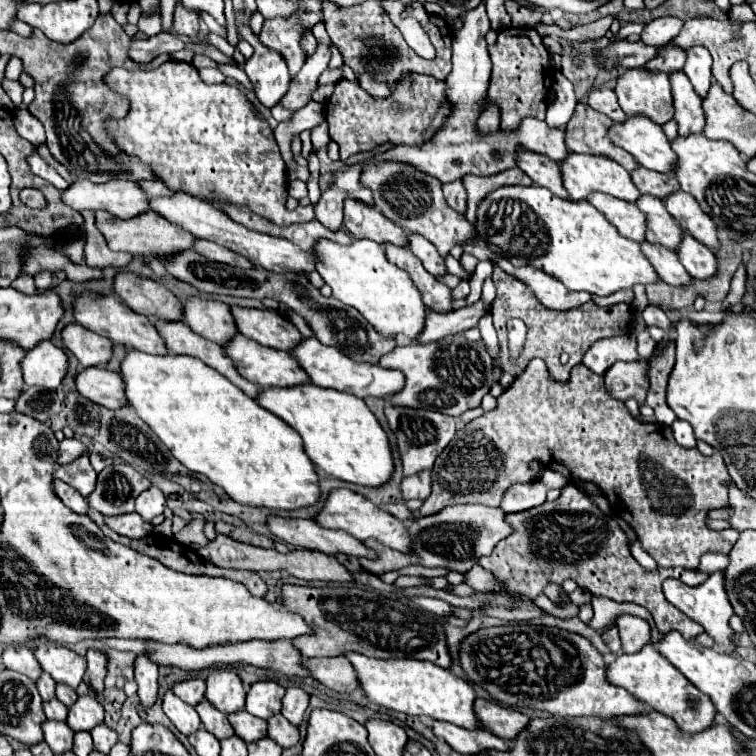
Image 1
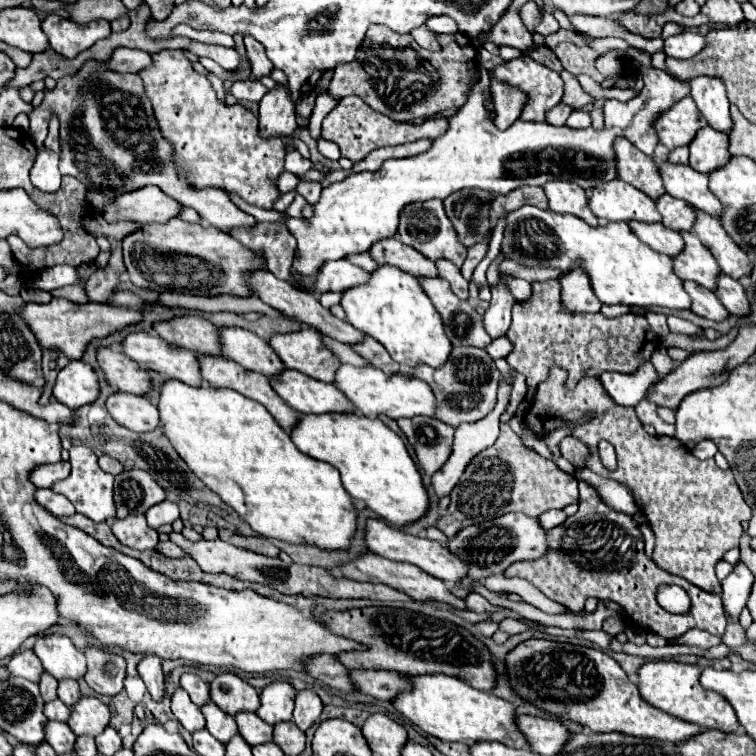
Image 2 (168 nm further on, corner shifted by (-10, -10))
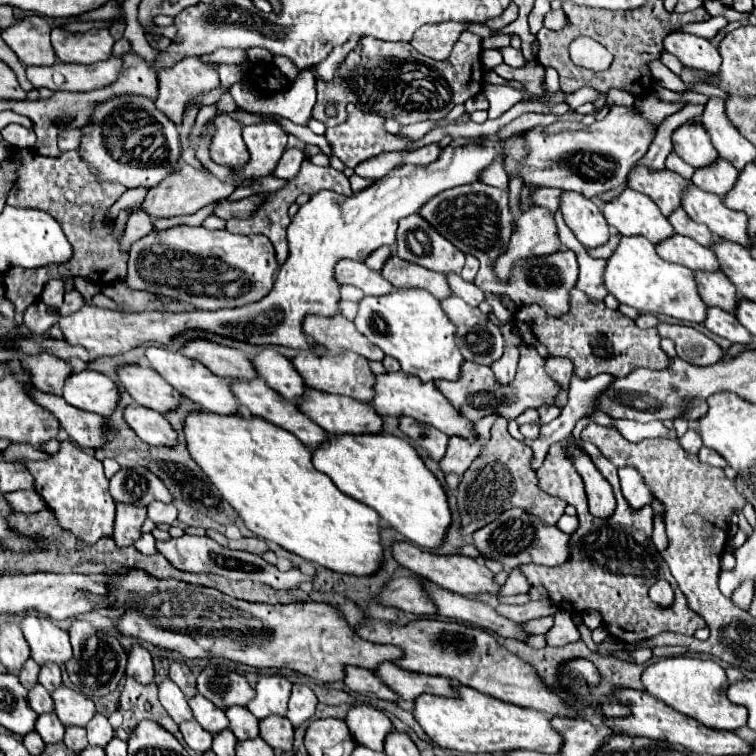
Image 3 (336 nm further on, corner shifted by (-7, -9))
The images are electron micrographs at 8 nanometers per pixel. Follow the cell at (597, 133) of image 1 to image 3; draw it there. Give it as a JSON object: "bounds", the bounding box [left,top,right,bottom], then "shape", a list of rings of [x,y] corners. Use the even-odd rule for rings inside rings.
{"bounds":[627,167,691,217],"shape":[[[635,167],[629,173],[627,183],[631,189],[651,197],[665,217],[669,217],[675,209],[681,207],[683,191],[685,187],[691,185],[691,181],[685,181],[679,175],[673,175],[671,171],[651,171],[649,173],[649,171],[641,171],[639,167]]]}

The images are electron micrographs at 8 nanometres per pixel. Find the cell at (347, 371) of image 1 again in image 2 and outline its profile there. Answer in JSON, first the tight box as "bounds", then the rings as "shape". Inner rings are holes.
{"bounds":[334,364,434,420],"shape":[[[340,364],[334,376],[336,388],[350,400],[350,404],[362,412],[364,416],[378,416],[386,414],[394,420],[398,418],[410,418],[410,416],[434,416],[434,394],[430,386],[412,376],[386,376],[382,370],[372,368],[372,366],[362,366],[356,368],[352,364]]]}

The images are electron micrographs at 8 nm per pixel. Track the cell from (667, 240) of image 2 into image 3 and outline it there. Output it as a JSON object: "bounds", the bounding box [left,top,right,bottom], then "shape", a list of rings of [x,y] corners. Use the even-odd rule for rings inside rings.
{"bounds":[657,235,719,271],"shape":[[[673,235],[673,239],[665,239],[665,243],[657,245],[657,253],[669,263],[681,263],[693,271],[719,271],[719,261],[711,249],[685,239],[683,235]]]}

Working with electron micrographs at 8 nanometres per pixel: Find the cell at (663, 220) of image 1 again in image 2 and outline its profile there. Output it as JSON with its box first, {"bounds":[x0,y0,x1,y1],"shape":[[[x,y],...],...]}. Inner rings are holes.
{"bounds":[672,230,720,290],"shape":[[[682,230],[680,236],[684,238],[684,250],[672,256],[672,264],[676,274],[682,280],[694,280],[708,290],[716,288],[716,276],[720,274],[720,266],[716,264],[714,256],[708,248],[698,240],[694,232]]]}

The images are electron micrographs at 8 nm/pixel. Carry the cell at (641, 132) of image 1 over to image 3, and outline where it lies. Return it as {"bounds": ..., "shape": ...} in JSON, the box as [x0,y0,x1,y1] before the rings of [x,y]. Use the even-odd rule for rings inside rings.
{"bounds":[683,185,751,249],"shape":[[[689,185],[683,195],[683,209],[695,223],[707,225],[713,235],[751,249],[747,215],[727,209],[717,195],[709,195],[707,191],[699,191],[697,187]]]}

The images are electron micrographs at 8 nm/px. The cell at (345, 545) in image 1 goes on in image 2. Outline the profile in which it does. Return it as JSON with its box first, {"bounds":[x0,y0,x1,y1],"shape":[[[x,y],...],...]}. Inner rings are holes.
{"bounds":[338,552,466,608],"shape":[[[364,552],[360,554],[360,558],[356,560],[350,560],[350,562],[344,562],[338,566],[340,574],[344,574],[346,578],[354,578],[354,580],[360,580],[360,582],[380,582],[380,584],[386,584],[386,586],[392,586],[404,594],[408,594],[412,600],[426,600],[426,598],[432,598],[432,600],[440,600],[440,602],[448,602],[456,608],[466,608],[464,602],[456,596],[450,594],[450,590],[446,588],[446,584],[440,580],[440,578],[434,578],[430,574],[426,574],[422,568],[410,564],[410,562],[396,562],[396,560],[388,560],[388,558],[382,558],[374,552]]]}

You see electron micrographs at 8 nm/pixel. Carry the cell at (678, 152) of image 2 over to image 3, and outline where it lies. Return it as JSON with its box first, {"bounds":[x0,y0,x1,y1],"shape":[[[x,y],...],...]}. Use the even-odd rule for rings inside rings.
{"bounds":[665,151,695,179],"shape":[[[675,151],[669,153],[669,157],[667,157],[667,161],[665,161],[665,167],[667,167],[669,171],[681,175],[683,179],[691,179],[693,173],[695,173],[695,169],[689,167],[689,163],[685,163],[685,161],[675,153]]]}

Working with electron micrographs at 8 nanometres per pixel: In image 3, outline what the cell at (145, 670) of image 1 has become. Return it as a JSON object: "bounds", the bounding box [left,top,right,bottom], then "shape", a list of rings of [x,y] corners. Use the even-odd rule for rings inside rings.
{"bounds":[127,643,155,683],"shape":[[[139,643],[131,645],[129,651],[129,663],[127,663],[127,675],[137,679],[139,683],[151,683],[155,673],[153,673],[153,661],[151,655],[145,647],[141,647]]]}

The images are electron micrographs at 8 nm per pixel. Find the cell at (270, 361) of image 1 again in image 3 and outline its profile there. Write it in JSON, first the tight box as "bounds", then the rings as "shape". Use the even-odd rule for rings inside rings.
{"bounds":[297,389,383,435],"shape":[[[309,389],[297,405],[331,435],[375,435],[383,431],[383,417],[371,403]]]}

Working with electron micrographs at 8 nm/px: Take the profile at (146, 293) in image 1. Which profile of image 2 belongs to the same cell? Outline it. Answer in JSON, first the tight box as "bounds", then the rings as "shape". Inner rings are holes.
{"bounds":[152,314,220,354],"shape":[[[182,314],[170,320],[154,322],[152,334],[162,336],[170,344],[198,352],[198,354],[220,354],[218,328],[202,316]]]}

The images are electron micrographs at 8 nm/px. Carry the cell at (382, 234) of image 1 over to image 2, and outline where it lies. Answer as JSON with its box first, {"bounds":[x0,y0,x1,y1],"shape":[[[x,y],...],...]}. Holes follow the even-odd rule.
{"bounds":[368,238,438,278],"shape":[[[382,238],[374,242],[368,252],[378,264],[392,264],[416,278],[418,276],[438,276],[432,260],[422,256],[414,248],[404,246],[398,238]]]}

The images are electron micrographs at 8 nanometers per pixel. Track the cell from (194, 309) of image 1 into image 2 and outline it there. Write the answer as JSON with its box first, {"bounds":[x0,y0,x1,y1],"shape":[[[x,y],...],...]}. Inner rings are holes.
{"bounds":[220,328,284,376],"shape":[[[220,328],[220,350],[224,358],[264,376],[274,376],[284,370],[270,344],[246,328]]]}

